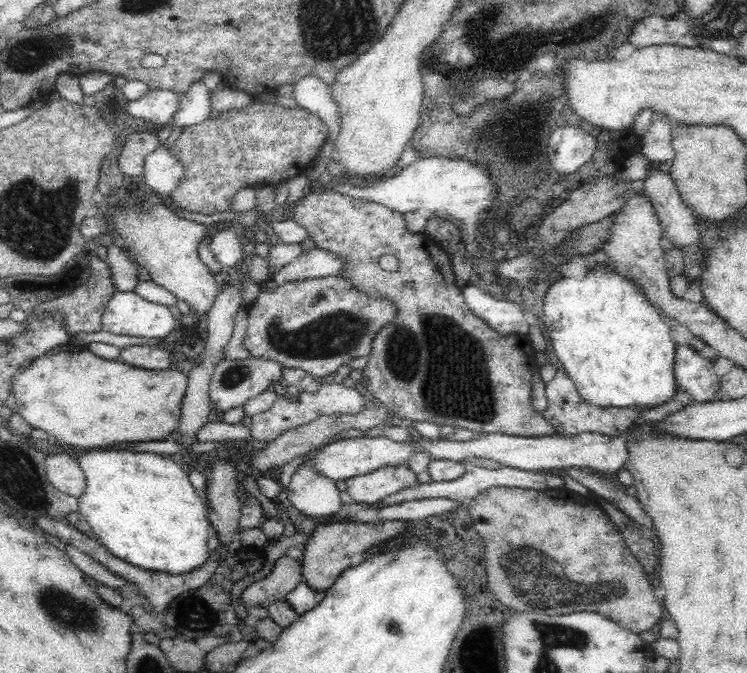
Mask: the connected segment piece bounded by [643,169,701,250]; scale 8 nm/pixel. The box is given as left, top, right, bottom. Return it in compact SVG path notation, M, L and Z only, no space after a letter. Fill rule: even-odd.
M652 169L643 181L644 193L651 200L670 243L680 250L697 244L701 238L701 226L696 224L694 215L680 198L670 173Z

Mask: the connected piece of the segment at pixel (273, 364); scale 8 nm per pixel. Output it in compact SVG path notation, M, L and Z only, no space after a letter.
M249 357L247 359L225 359L215 366L209 384L211 408L222 415L226 410L243 406L261 392L266 391L271 382L282 379L282 365L274 360L262 360Z

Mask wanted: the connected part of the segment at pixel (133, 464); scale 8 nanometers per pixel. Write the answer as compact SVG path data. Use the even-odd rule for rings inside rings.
M111 449L80 456L86 487L77 499L79 512L112 556L142 570L173 576L194 572L207 561L211 524L205 503L175 460Z

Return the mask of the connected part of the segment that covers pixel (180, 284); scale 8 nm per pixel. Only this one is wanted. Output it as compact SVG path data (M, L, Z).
M154 205L148 212L116 208L112 210L112 226L112 234L123 239L124 248L134 256L136 265L146 268L151 279L169 290L177 300L187 302L189 313L206 321L207 312L220 291L212 271L197 250L210 227L178 217L162 205Z

